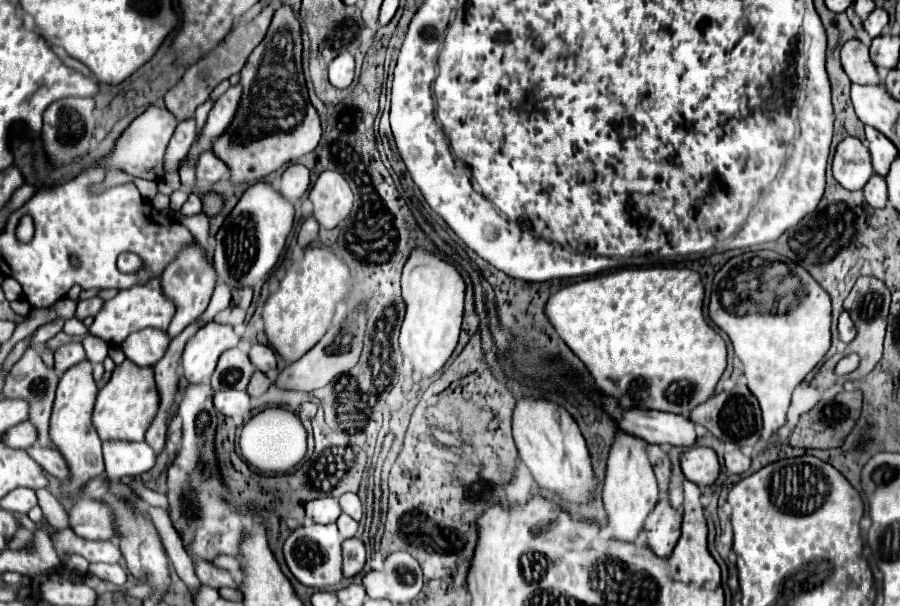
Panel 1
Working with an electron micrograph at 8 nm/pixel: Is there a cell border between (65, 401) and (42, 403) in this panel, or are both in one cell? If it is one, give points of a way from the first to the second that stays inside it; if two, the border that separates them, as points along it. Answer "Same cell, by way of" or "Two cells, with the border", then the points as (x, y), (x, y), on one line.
Two cells, with the border (57, 449), (56, 444), (54, 444), (49, 435), (49, 429), (55, 393), (61, 377)

